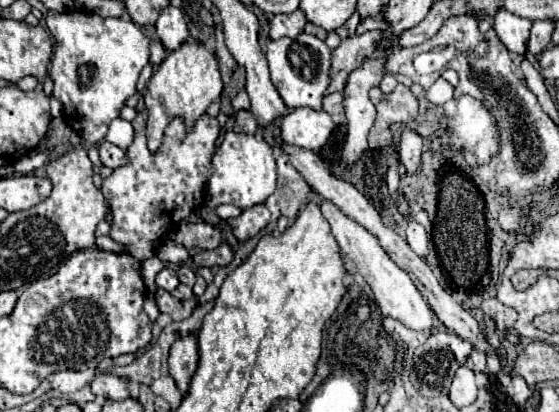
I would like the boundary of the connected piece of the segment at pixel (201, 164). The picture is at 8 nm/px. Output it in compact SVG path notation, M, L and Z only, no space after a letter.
M141 110L133 120L135 140L127 148L129 164L113 170L113 174L103 180L103 196L109 200L113 212L109 236L121 244L127 244L127 252L131 252L137 260L155 256L155 246L159 240L173 226L177 226L181 218L187 218L197 206L205 202L211 158L217 152L215 140L219 134L219 122L207 114L199 118L191 132L187 132L181 118L175 118L165 130L163 146L151 154L143 134L145 120L145 110Z

